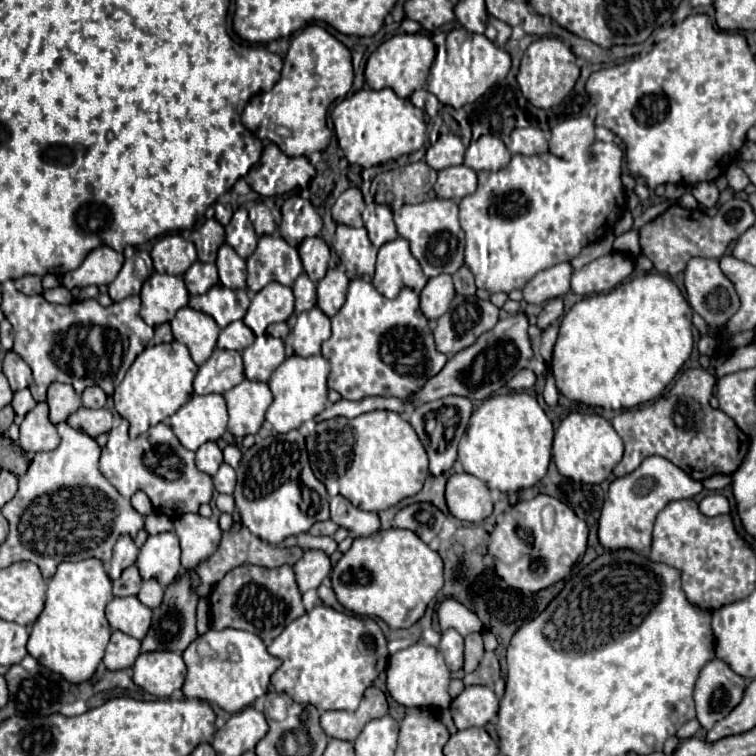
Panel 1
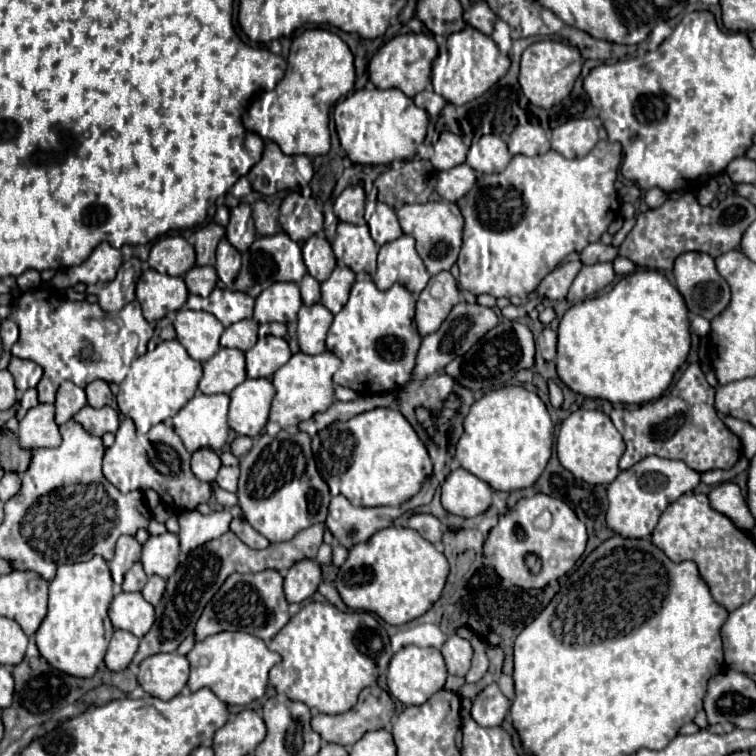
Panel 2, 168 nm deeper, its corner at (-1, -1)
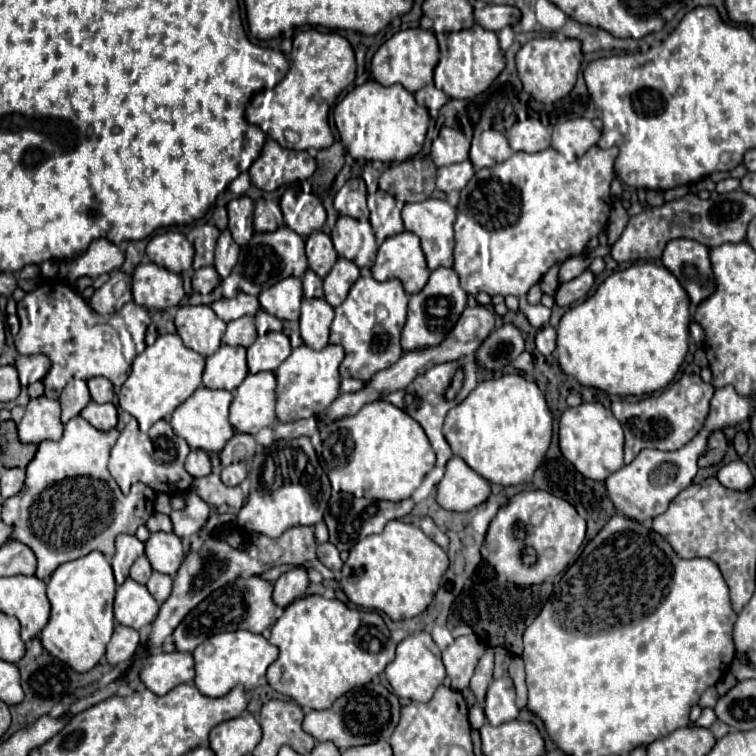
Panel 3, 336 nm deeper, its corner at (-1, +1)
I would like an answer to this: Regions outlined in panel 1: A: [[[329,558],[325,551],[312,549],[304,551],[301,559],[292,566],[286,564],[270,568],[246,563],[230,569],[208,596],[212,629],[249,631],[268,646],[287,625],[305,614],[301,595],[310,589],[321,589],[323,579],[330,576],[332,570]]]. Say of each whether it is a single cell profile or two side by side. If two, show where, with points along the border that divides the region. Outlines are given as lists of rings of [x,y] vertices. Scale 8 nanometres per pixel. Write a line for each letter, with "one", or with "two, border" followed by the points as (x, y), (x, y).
A: two, border (292, 566), (296, 580), (301, 594)

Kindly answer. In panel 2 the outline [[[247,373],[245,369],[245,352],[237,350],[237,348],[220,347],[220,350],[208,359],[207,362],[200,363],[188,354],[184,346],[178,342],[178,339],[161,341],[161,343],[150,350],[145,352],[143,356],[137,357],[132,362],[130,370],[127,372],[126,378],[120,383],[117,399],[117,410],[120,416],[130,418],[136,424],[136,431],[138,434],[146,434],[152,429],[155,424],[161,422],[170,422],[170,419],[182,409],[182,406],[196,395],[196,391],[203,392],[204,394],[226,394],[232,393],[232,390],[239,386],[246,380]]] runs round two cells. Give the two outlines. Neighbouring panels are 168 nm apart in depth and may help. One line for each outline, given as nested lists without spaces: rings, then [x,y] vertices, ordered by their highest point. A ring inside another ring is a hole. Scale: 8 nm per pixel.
[[[178,339],[161,343],[137,357],[132,362],[126,378],[120,383],[117,410],[120,416],[130,418],[136,424],[138,434],[146,434],[155,424],[170,422],[182,406],[199,391],[199,381],[203,376],[203,363],[193,360],[178,342]]]
[[[220,347],[212,358],[203,362],[199,392],[208,395],[229,395],[246,378],[245,352],[237,348]]]

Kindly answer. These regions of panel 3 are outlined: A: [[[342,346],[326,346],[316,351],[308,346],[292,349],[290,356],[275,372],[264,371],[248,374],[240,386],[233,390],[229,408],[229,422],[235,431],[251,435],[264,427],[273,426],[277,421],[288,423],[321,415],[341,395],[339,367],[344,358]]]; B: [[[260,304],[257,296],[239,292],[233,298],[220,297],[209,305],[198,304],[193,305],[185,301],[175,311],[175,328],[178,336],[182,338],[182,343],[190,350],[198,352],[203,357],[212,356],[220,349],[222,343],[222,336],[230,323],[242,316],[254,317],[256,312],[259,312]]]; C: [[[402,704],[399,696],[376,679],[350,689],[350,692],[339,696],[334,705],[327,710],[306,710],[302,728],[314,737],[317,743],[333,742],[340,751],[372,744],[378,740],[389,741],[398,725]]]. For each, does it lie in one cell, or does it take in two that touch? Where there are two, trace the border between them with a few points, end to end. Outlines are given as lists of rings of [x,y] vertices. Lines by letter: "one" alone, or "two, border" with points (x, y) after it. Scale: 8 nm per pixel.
A: two, border (275, 372), (274, 413), (277, 420)
B: two, border (209, 305), (217, 315), (226, 323)
C: one

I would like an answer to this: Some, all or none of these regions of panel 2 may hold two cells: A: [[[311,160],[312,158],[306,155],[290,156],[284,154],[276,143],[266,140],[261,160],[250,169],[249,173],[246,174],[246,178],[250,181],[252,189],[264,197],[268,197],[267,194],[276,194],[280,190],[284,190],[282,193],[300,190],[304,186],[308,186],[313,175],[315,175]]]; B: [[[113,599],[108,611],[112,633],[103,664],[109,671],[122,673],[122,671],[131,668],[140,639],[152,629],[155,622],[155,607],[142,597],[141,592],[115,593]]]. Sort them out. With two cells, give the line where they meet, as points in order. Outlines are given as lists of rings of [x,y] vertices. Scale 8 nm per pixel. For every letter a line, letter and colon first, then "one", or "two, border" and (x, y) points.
A: one
B: two, border (112, 629), (127, 630), (139, 639)

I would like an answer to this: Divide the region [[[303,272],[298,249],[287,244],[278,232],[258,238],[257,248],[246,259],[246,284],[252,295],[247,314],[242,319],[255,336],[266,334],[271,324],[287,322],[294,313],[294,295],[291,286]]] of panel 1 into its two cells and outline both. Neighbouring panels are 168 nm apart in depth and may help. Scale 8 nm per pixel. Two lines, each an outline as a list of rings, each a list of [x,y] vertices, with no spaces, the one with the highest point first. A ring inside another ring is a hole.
[[[278,232],[258,238],[257,248],[246,259],[246,284],[251,294],[271,282],[291,287],[303,272],[298,249],[287,244]]]
[[[271,282],[261,291],[254,292],[250,298],[243,323],[255,336],[267,333],[271,324],[287,322],[294,313],[294,295],[291,287]]]

